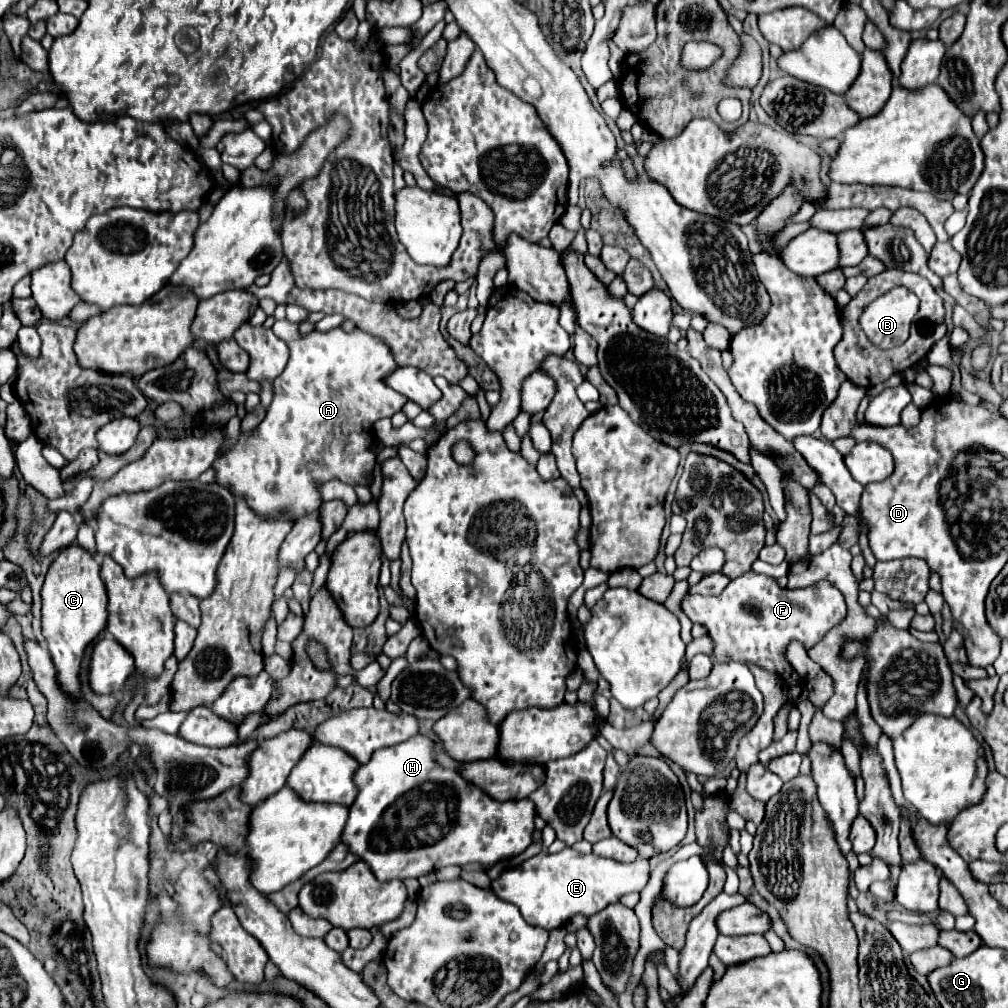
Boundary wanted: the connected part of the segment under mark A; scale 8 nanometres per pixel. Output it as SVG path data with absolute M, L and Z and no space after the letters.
M286 319L276 320L272 331L290 347L290 359L286 369L274 379L274 399L268 413L252 433L240 431L236 445L216 457L212 469L216 471L216 483L228 489L234 497L244 499L258 517L270 519L286 513L296 521L302 515L320 509L322 497L318 489L332 479L352 487L370 485L376 465L374 421L392 417L408 399L386 385L386 379L398 369L398 363L394 361L390 347L378 337L359 328L349 333L340 327L328 332L313 330L302 337L299 325Z

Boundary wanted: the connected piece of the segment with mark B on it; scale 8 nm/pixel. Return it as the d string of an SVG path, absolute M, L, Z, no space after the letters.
M894 289L866 305L860 327L876 347L892 349L908 339L916 311L918 297L906 289Z

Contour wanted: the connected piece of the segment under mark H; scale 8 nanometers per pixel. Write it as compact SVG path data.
M414 735L394 747L378 749L370 763L358 769L354 783L358 783L358 799L350 807L350 819L342 833L342 843L366 861L382 883L406 877L418 879L450 865L462 867L466 863L480 863L484 869L490 869L498 861L524 853L532 841L536 817L534 803L530 799L496 801L458 775L458 771L440 767L434 759L434 741L426 735Z

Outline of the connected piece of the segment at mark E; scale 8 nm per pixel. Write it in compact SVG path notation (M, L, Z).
M566 847L556 855L548 855L546 851L542 851L540 855L522 863L520 867L504 871L496 881L492 881L492 891L502 901L514 903L520 909L526 923L538 925L538 927L544 927L544 929L550 931L550 929L564 927L568 923L568 919L574 917L574 915L594 915L594 911L602 911L602 907L618 901L626 893L632 893L632 891L640 893L646 887L648 879L650 879L648 859L636 859L636 861L630 861L630 863L620 863L620 861L614 861L614 859L596 857L594 853L582 855L582 853L576 853L574 849Z

